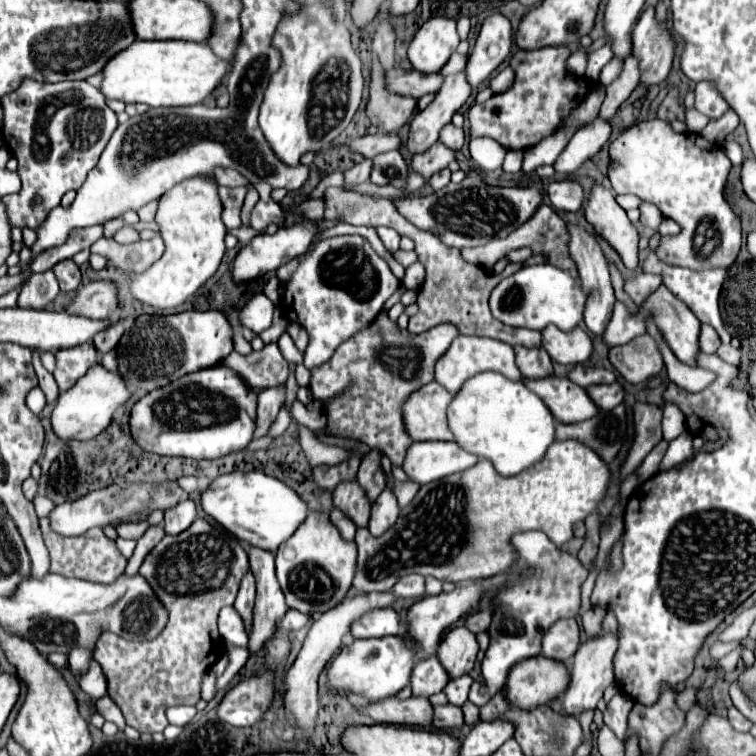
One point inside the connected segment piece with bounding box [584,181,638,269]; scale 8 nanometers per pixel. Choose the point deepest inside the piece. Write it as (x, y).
(609, 219)

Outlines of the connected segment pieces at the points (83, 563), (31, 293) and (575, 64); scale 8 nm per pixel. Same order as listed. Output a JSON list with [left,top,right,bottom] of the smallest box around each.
[[40,517,126,585],[18,273,58,309],[566,51,586,75]]

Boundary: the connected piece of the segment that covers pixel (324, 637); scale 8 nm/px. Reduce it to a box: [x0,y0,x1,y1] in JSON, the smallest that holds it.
[286,591,396,731]

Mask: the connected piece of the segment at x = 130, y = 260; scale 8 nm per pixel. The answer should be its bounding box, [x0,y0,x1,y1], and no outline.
[92,235,164,271]

